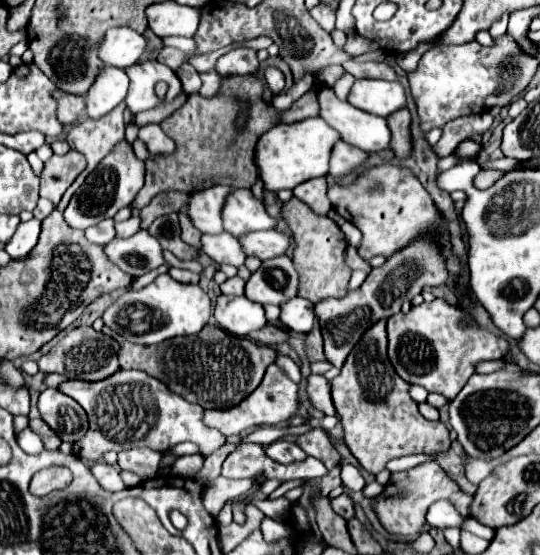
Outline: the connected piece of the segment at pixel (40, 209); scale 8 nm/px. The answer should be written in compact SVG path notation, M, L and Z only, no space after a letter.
M40 197L40 199L38 199L38 205L36 205L36 209L34 209L34 217L42 221L42 219L48 217L52 211L54 211L54 203L52 203L50 199L46 199L46 197Z

